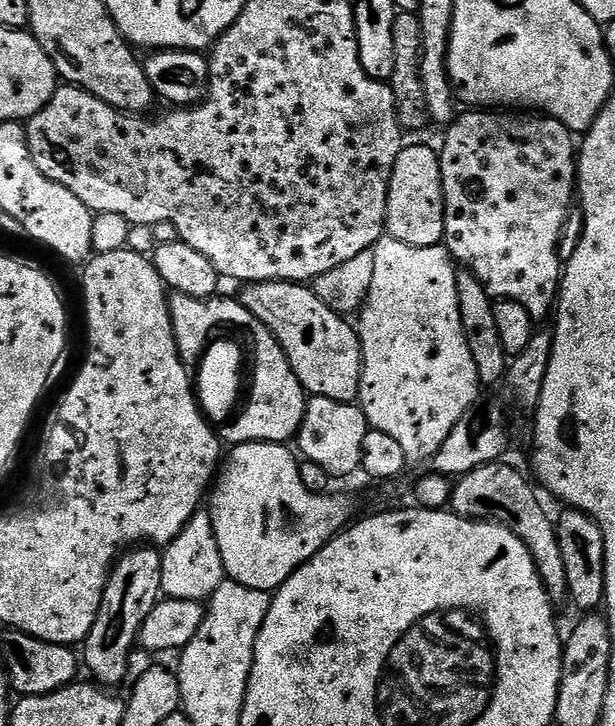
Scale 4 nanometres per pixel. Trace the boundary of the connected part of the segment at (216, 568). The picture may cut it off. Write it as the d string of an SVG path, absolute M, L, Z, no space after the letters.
M201 510L190 518L190 522L166 545L162 552L162 593L170 600L199 600L207 602L225 582L224 563L218 550L212 517Z

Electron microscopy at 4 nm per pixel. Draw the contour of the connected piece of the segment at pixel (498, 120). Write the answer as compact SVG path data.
M468 110L465 116L457 115L447 125L444 136L444 149L439 149L440 169L444 183L444 238L443 245L452 255L457 265L463 266L473 276L480 279L480 285L487 290L489 297L496 300L518 302L530 314L534 322L540 322L553 315L558 299L562 279L562 256L560 260L560 235L564 232L564 223L568 220L568 211L574 206L574 197L578 192L578 144L574 134L562 122L543 114L504 114L499 116L496 110Z

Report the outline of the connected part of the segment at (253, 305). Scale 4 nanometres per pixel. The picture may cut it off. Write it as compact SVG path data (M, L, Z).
M275 280L265 284L246 284L239 289L238 301L257 316L274 334L274 338L282 346L298 382L304 387L309 397L321 396L334 398L334 402L353 403L360 395L360 379L362 378L362 350L360 334L355 327L347 324L345 317L336 312L322 298L318 298L311 287L303 284L290 284L286 280Z

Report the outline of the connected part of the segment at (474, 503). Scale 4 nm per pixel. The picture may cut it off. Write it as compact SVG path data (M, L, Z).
M508 462L487 464L455 481L450 508L467 520L490 520L509 528L530 550L548 597L553 605L560 606L560 603L568 600L566 562L562 562L562 550L556 537L553 517L548 517L547 510L536 497L537 489L533 488L528 485L527 478L518 469L511 468Z

